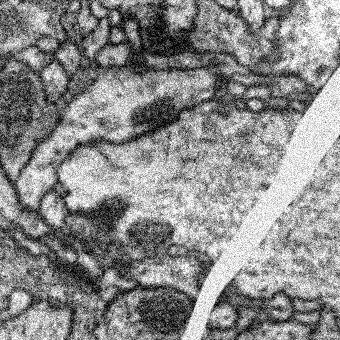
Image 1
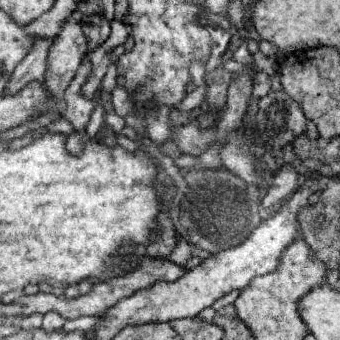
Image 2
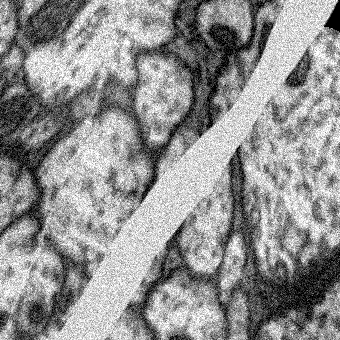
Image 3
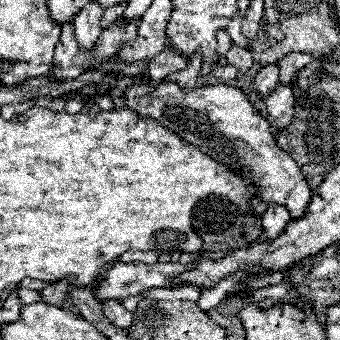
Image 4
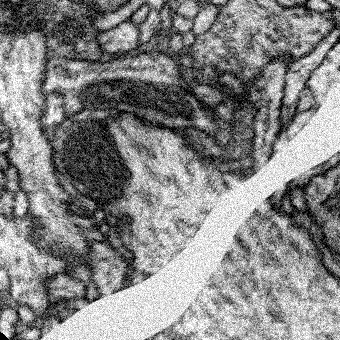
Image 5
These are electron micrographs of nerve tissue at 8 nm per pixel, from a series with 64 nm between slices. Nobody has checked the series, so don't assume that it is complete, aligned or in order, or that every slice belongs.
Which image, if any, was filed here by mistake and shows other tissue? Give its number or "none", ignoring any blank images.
3

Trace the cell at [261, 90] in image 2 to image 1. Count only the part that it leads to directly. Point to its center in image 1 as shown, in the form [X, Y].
[68, 55]

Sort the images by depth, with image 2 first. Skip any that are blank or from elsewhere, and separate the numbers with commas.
2, 5, 4, 1

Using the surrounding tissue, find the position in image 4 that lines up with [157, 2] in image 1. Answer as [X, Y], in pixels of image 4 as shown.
[181, 12]

